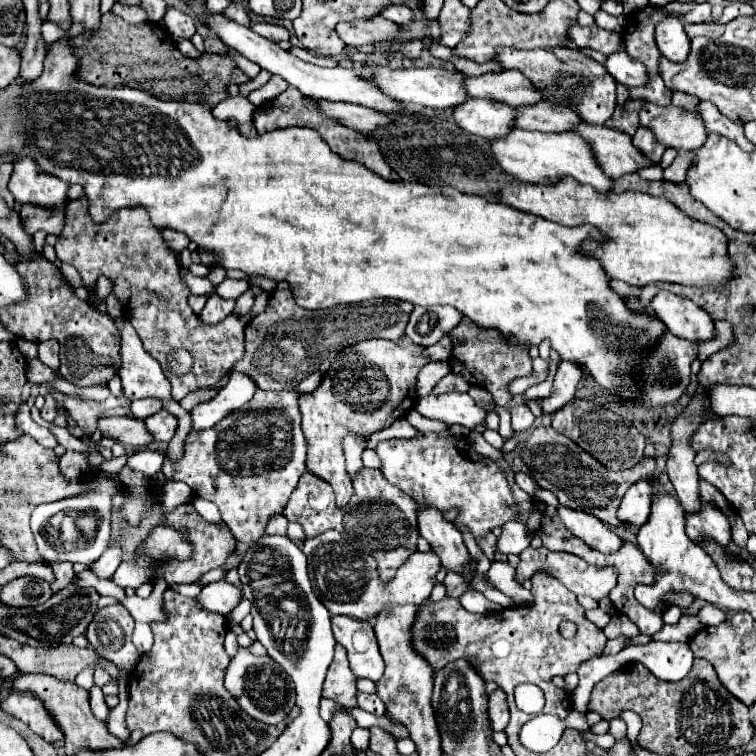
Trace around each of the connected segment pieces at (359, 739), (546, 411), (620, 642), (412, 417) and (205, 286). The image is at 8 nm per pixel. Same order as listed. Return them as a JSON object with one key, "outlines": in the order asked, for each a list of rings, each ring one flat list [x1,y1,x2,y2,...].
{"outlines":[[[357,727,357,729,353,731,351,741,353,741,355,747,363,747,363,749,369,747,369,729,361,729,361,727]],[[561,361,557,367,557,373,555,373,555,381,553,381,553,389,555,389,553,395,545,397,545,399,537,399,537,403,541,407,541,415,551,415,561,405,571,401,575,397,575,387,581,377,583,377,583,371,575,363]],[[621,635,621,637,617,637,617,639,611,639,611,641,607,643,607,647,605,647,605,655,615,655,615,653,623,651,623,647,629,645,627,641,629,641,629,637,625,637,625,635]],[[409,411,409,415,407,415,407,421,417,429,417,431,421,431,421,433,427,433,427,431,441,431,441,429,445,429,447,425,443,425,443,423,439,423,439,421,431,421,431,419,427,419,427,417,423,417,419,411]],[[181,269,181,279,183,283,189,287,189,291,193,295,213,295,215,293,215,285,209,283,209,279,205,277,195,277,193,273,185,273,185,269]]]}

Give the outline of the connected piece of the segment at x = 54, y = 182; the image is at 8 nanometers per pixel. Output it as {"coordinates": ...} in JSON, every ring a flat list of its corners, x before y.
{"coordinates":[[21,157,13,165,9,191,21,205,35,203,41,207,59,207,67,199,67,189,69,185,65,181,43,173,31,157]]}

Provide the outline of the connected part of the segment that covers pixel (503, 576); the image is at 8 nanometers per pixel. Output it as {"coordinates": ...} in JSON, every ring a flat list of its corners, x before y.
{"coordinates":[[493,561,491,571,487,571,487,575,485,575,485,581,489,585,493,585,495,589,503,591,507,597,511,597,515,601,515,605,529,605,529,601,531,601,531,591,523,589,515,581,515,567,511,567,509,563]]}

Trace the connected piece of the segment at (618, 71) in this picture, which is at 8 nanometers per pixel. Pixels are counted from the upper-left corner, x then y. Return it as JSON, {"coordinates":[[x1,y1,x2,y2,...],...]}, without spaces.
{"coordinates":[[625,51,613,53,607,57,605,63,607,71,627,87,643,87,647,85,647,69,641,61,629,57]]}

